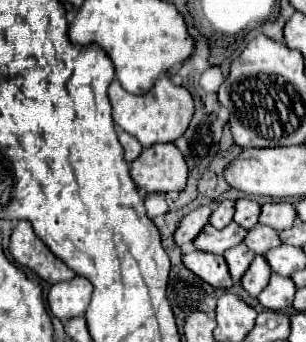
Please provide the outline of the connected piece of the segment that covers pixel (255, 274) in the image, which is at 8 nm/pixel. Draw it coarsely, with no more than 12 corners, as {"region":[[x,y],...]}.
{"region":[[257,255],[241,279],[241,287],[257,297],[269,283],[271,267]]}

